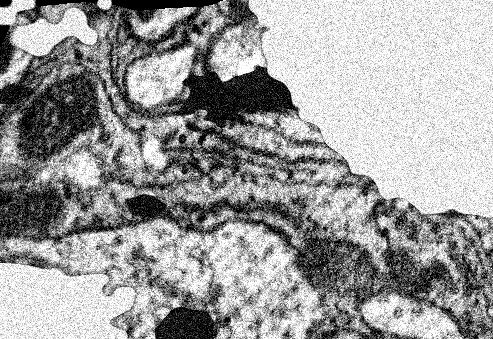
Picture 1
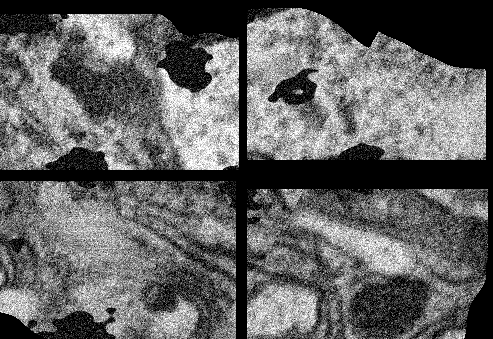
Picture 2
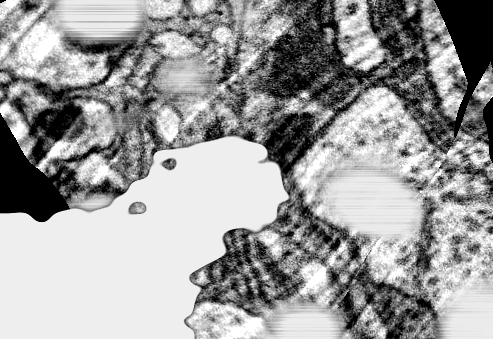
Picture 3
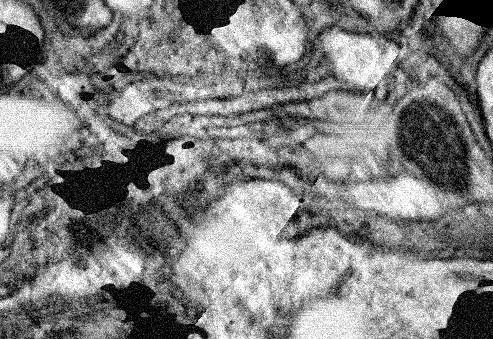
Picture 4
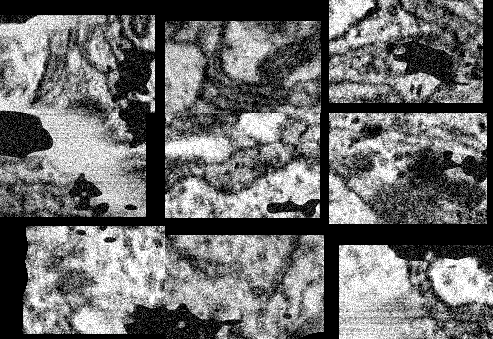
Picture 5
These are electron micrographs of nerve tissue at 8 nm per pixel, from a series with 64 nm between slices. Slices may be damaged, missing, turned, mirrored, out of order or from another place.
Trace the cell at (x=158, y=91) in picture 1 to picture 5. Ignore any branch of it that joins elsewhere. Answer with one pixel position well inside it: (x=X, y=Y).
(x=177, y=75)

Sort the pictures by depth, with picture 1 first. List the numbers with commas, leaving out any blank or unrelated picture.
1, 4, 2, 5, 3

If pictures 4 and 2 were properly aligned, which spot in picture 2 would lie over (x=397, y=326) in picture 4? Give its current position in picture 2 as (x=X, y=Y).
(x=421, y=92)

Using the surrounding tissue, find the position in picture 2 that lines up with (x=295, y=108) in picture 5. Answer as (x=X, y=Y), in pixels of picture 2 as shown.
(x=153, y=254)

